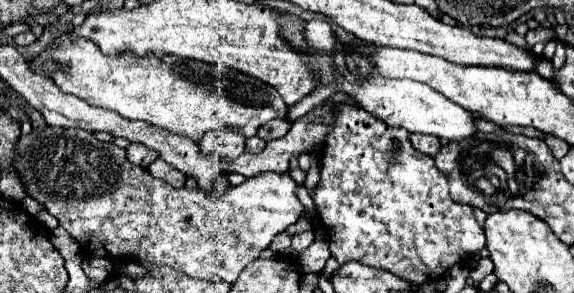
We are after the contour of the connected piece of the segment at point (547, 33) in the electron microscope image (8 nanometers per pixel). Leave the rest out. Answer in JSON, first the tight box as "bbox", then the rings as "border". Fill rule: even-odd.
{"bbox":[525,27,555,47],"border":[[[537,27],[537,29],[531,29],[531,31],[527,31],[527,35],[525,35],[525,39],[527,39],[527,43],[533,47],[533,45],[537,45],[537,43],[547,43],[549,39],[553,39],[555,37],[555,31],[553,29],[543,29],[543,27]]]}

